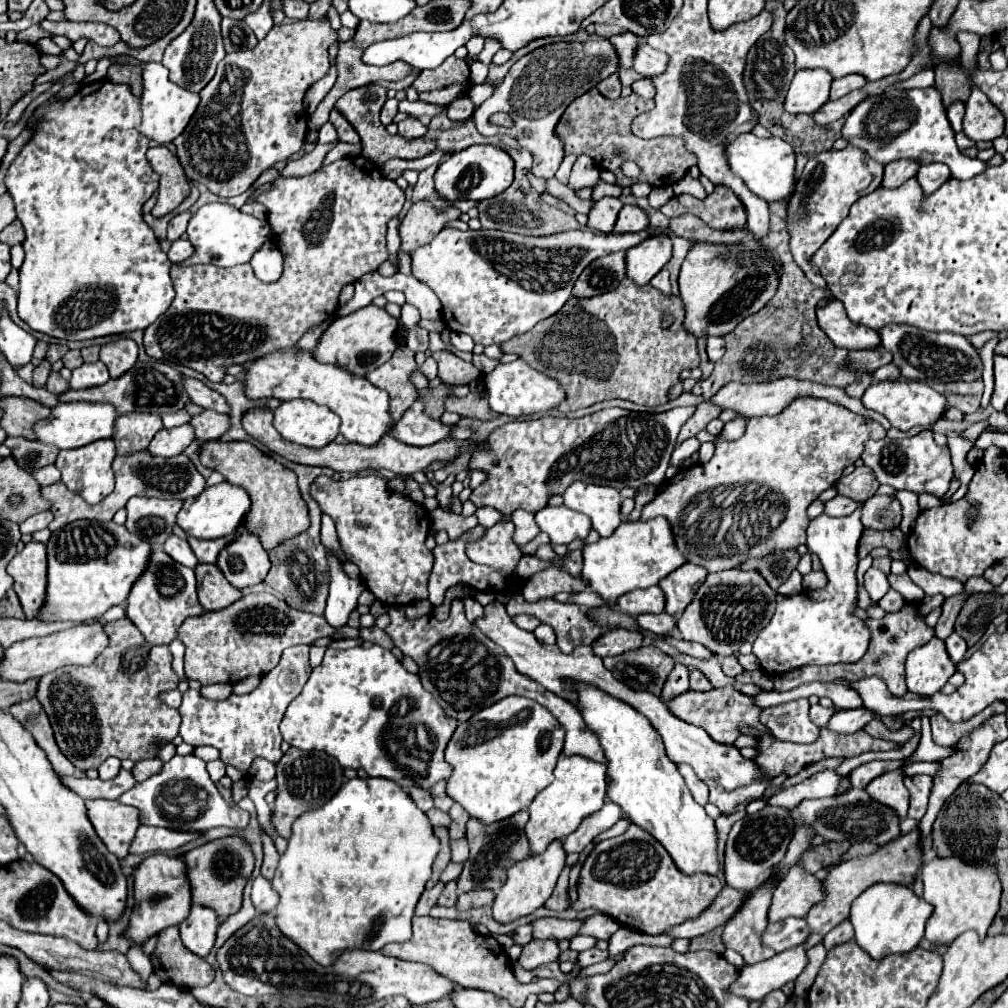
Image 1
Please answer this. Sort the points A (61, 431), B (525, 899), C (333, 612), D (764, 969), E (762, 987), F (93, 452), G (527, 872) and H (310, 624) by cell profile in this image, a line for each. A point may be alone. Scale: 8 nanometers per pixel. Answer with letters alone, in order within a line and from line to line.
A
B G
C
D E
F
H

